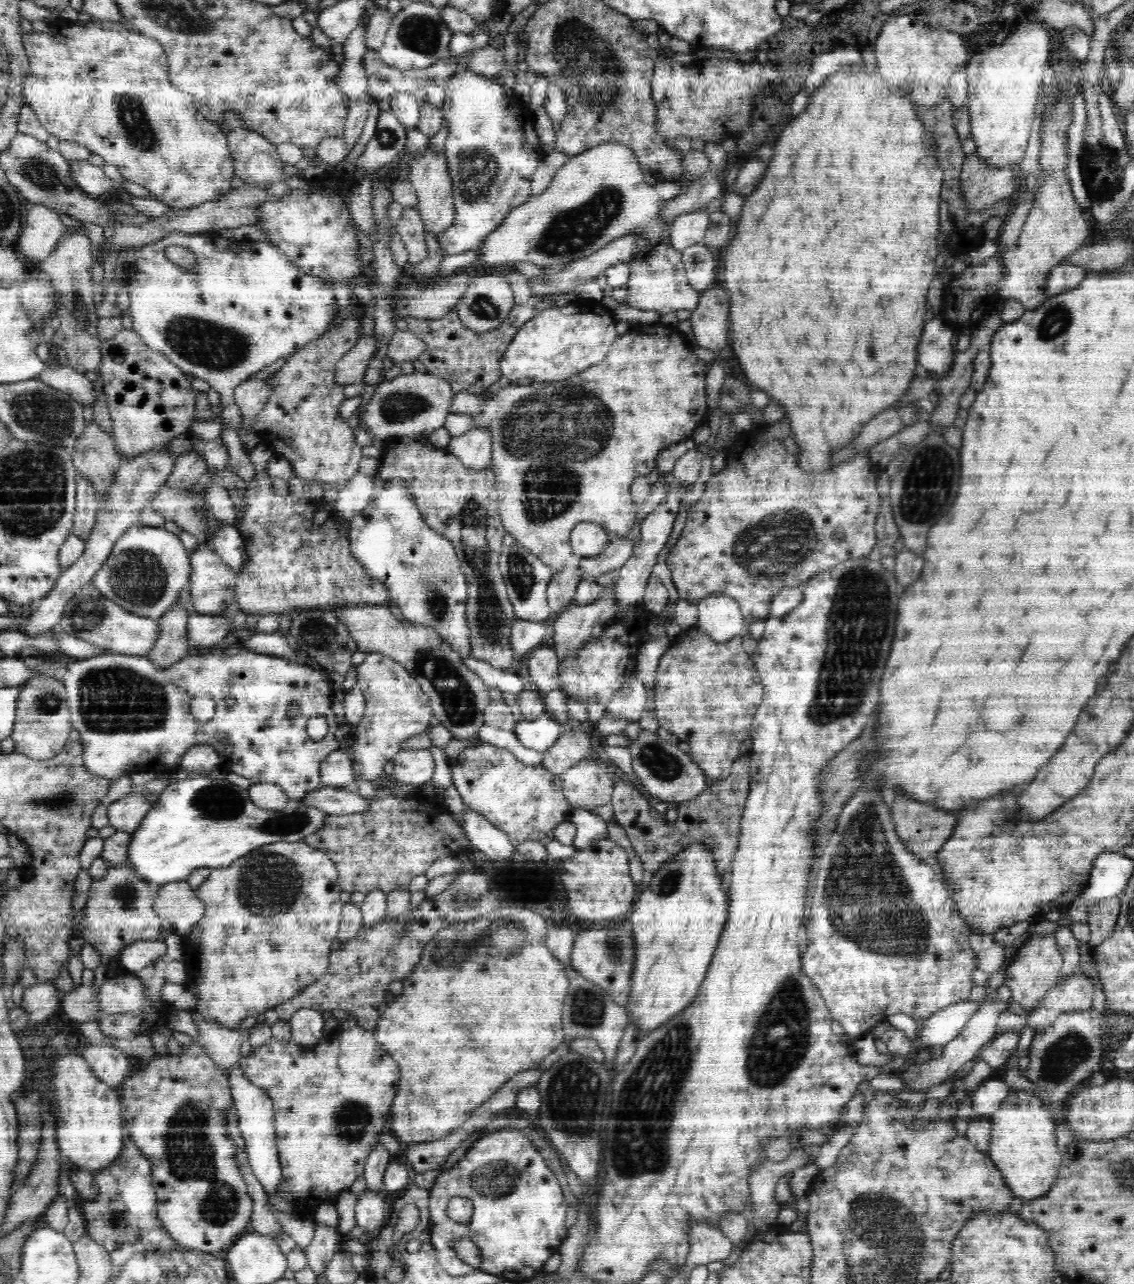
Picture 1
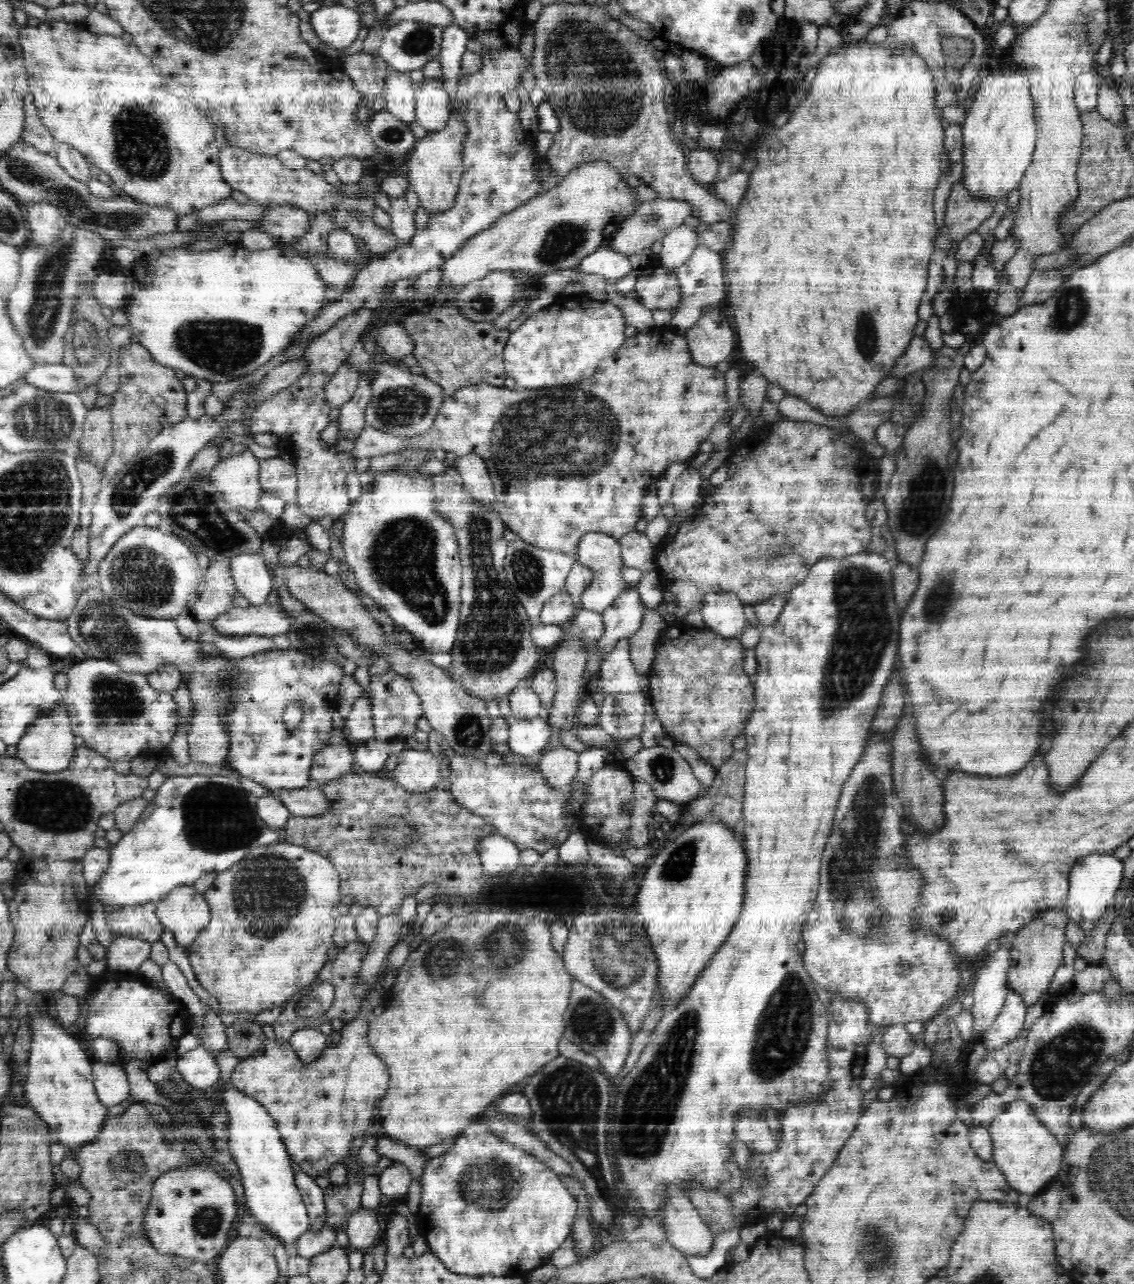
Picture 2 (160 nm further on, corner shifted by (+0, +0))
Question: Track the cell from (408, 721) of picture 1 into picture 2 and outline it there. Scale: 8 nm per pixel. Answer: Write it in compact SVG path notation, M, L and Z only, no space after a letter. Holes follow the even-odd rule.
M394 670L383 675L372 675L367 687L372 701L372 717L375 727L374 740L397 740L413 737L418 731L417 721L424 715L421 698L415 693L412 682L405 676L400 676Z

